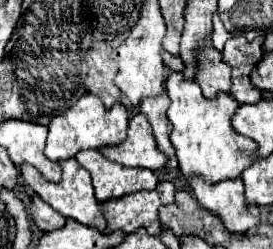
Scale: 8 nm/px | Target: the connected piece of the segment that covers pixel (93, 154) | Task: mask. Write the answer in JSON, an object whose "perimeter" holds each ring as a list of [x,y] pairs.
{"perimeter":[[[80,151],[76,159],[92,175],[98,201],[124,197],[134,191],[154,189],[158,185],[158,177],[150,169],[134,169],[108,161],[100,151]]]}

